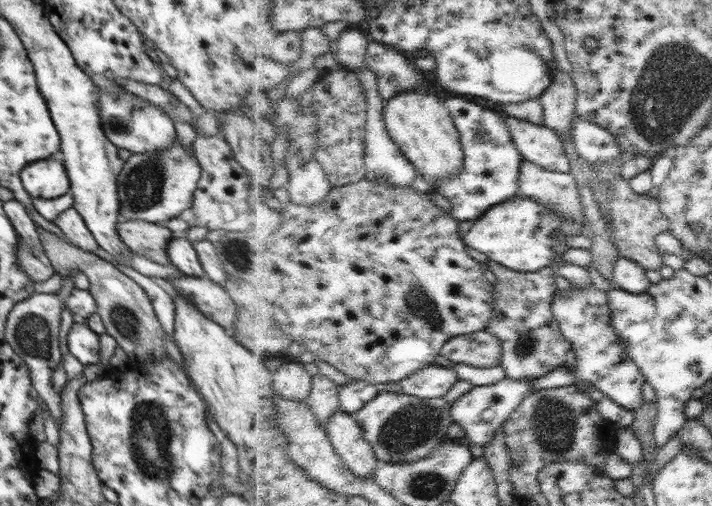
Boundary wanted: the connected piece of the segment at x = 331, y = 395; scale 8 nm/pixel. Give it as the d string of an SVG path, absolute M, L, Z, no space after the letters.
M316 373L314 382L314 394L309 398L311 404L320 422L327 424L333 414L344 410L341 402L340 382L330 380L326 374Z

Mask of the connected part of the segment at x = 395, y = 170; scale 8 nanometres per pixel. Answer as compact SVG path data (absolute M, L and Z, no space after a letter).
M362 66L359 71L360 78L369 99L369 122L367 125L367 158L368 180L377 180L379 177L387 177L399 188L411 188L412 183L420 174L414 161L402 151L402 148L394 141L385 120L385 100L382 91L378 87L378 74L368 66Z

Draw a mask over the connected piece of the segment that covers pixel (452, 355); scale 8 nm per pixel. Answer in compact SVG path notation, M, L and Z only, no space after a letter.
M486 329L453 338L443 348L443 356L455 364L494 368L494 366L502 366L504 345L500 337Z

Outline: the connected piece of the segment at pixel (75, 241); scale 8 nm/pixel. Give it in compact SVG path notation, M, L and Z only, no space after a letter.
M72 207L64 210L56 216L53 223L72 241L71 245L96 255L95 251L98 250L99 245L88 230L84 218L78 214L78 210Z

